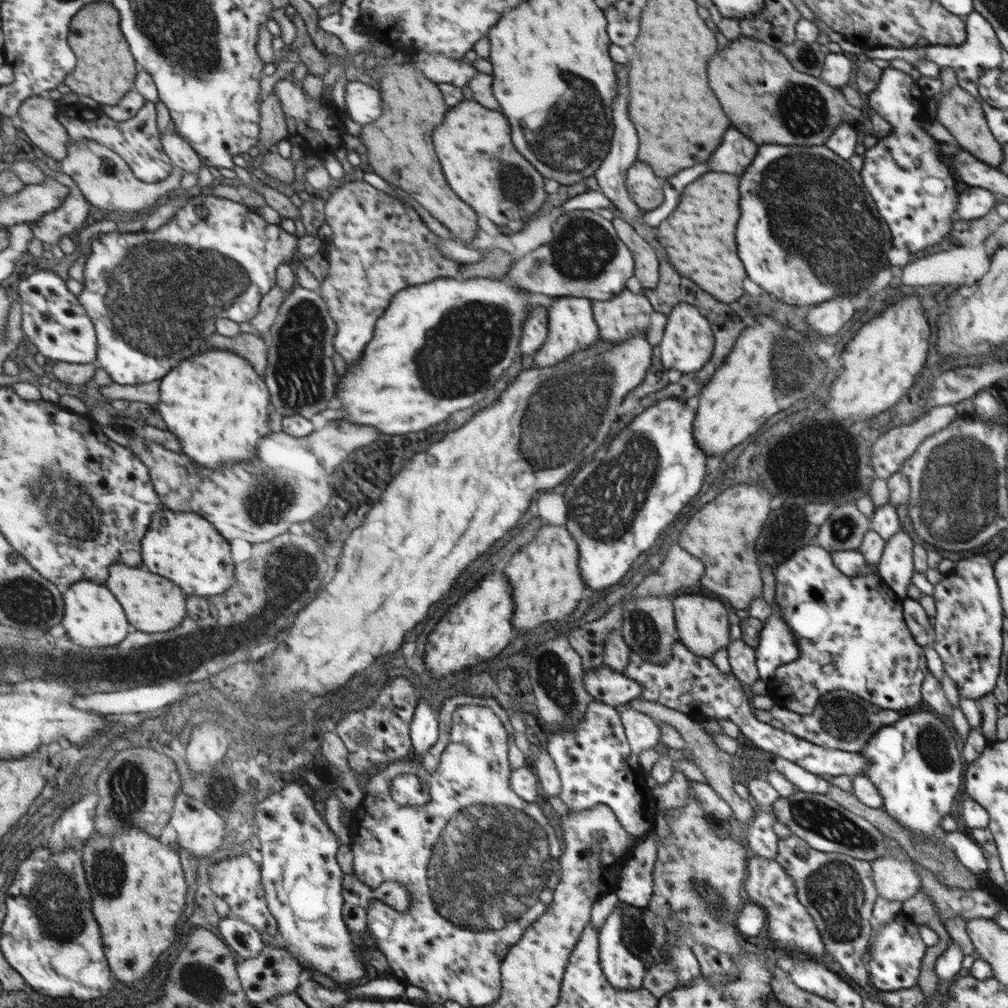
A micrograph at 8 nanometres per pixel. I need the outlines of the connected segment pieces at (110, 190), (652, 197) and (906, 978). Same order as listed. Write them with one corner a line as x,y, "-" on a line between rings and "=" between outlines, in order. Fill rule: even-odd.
72,140
68,155
64,161
60,162
60,166
62,172
70,176
82,190
88,202
99,208
101,212
107,211
108,214
110,212
138,214
138,217
144,217
148,208
151,208
151,206
161,204
169,190
179,188
181,186
181,178
183,178
183,174
185,173
180,166
177,166
177,172
173,170
171,176
165,180
153,184
143,182
139,180
139,177
132,171
130,164
127,164
127,161
118,152
111,150
111,148
101,144
99,141
95,142
95,140
83,140
83,142
75,142
=
635,160
635,164
627,167
626,188
638,208
643,210
657,208
663,200
661,186
663,186
663,178
657,178
647,164
=
896,914
890,922
884,923
875,931
871,942
867,964
870,989
893,992
915,987
919,978
921,958
926,948
918,935
918,930
900,920

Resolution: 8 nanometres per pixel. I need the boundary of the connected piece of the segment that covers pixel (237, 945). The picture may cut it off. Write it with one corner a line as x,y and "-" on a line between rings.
230,912
229,916
216,921
220,935
235,949
241,959
259,956
265,946
261,933
247,921

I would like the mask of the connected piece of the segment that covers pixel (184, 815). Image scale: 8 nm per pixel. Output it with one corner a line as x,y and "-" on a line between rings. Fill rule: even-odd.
177,792
170,825
176,830
179,846
197,856
213,854
225,840
225,818
205,802

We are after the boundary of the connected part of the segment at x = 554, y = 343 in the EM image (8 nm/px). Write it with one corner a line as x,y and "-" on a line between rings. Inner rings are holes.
552,297
551,304
546,307
547,315
547,336
543,344
534,352
533,360
539,368
543,366
555,366
569,358
575,351
594,346
598,342
597,326
591,316
589,299
575,297
-
561,360
561,362
559,362

